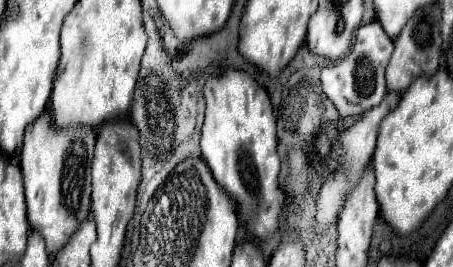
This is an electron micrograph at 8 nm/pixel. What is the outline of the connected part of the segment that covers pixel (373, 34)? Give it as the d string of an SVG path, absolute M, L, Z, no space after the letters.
M369 22L357 28L355 42L351 52L335 66L325 66L321 70L321 86L323 94L335 104L341 116L357 116L365 114L371 108L379 106L387 94L385 86L385 66L393 54L393 40L383 32L381 24Z

